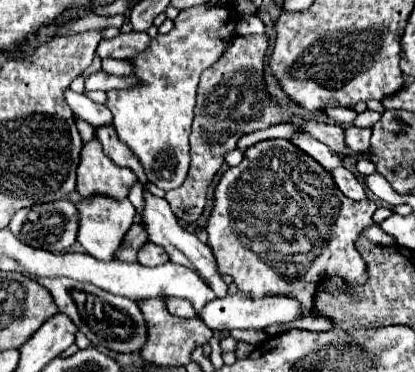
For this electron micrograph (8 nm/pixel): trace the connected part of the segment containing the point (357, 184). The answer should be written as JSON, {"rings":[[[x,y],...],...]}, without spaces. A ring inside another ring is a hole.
{"rings":[[[339,166],[331,170],[331,178],[335,182],[335,186],[351,200],[365,200],[365,186],[361,180],[357,180],[355,174],[351,174],[347,168]]]}

